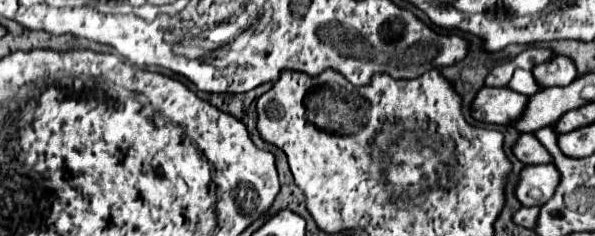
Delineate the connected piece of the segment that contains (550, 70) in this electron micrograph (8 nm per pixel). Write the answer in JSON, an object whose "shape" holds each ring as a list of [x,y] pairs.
{"shape":[[[555,56],[549,62],[543,62],[543,64],[535,66],[533,76],[545,88],[567,86],[577,78],[577,66],[573,66],[573,62],[569,62],[569,58]]]}

